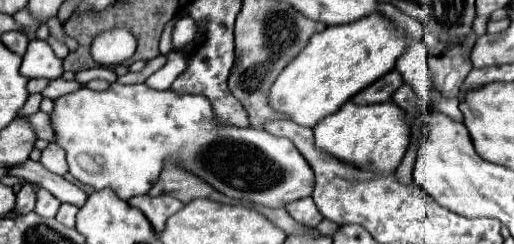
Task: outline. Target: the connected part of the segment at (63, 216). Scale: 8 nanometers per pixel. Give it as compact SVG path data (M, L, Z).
M61 204L61 208L59 208L59 212L57 212L57 220L61 222L61 224L65 224L67 228L75 228L75 214L77 214L77 206L73 206L73 204Z

